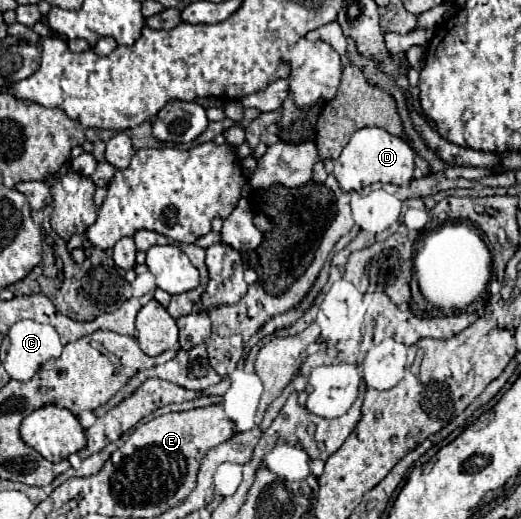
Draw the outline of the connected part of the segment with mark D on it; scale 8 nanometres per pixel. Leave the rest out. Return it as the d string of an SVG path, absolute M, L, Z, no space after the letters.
M363 127L355 131L345 145L343 153L335 161L335 179L339 181L343 191L361 191L373 183L393 183L393 185L409 185L415 169L415 153L413 149L397 135L387 133L381 127Z

